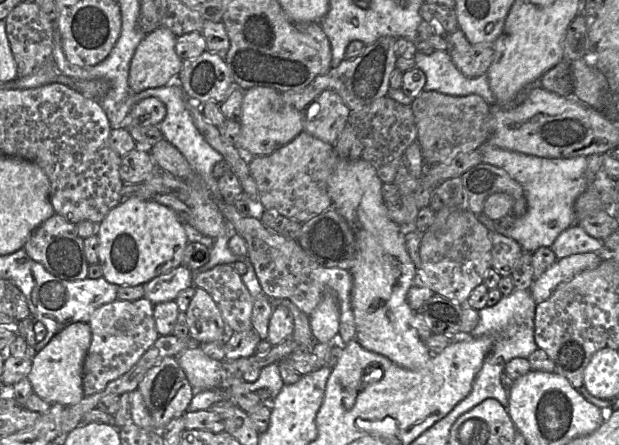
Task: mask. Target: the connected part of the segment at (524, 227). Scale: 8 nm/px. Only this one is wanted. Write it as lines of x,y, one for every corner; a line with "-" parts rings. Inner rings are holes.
485,143
477,149
484,163
505,170
525,190
527,211
511,227
502,227
485,215
477,215
489,231
496,231
516,240
523,251
533,253
541,246
550,247
557,236
576,223
575,201
587,189
587,156
546,158
499,148

